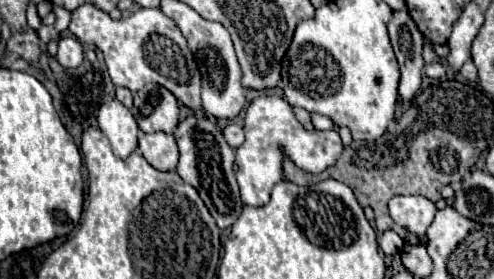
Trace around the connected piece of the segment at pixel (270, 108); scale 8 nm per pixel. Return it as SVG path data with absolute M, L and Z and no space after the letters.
M258 96L258 98L254 98L250 102L250 106L246 110L246 116L244 116L244 134L246 134L244 144L236 148L234 174L236 174L238 186L240 186L240 198L248 206L264 206L270 200L270 192L272 192L274 184L278 184L282 180L282 156L284 154L290 156L294 160L294 164L298 168L302 168L304 172L320 174L328 166L336 164L336 160L340 158L342 148L344 148L336 130L330 130L330 132L320 132L320 130L308 132L308 130L304 130L300 126L300 122L296 120L294 112L292 112L292 106L284 98L280 98L280 96Z

